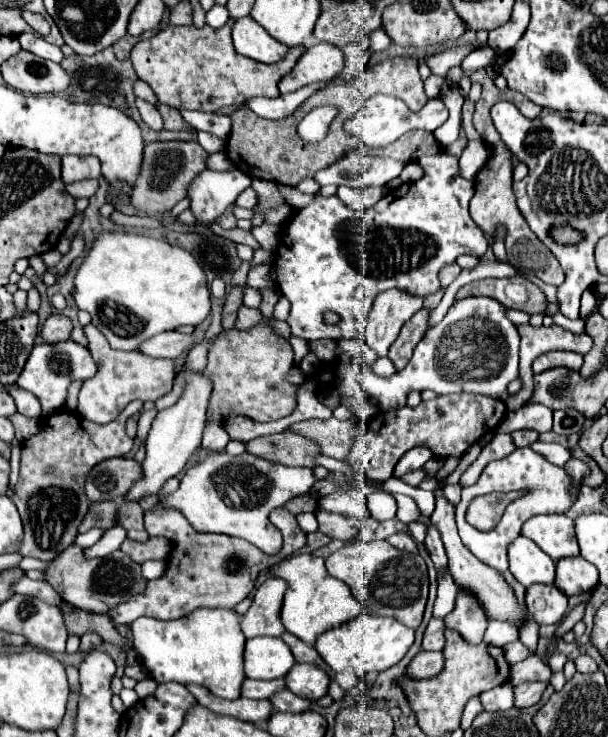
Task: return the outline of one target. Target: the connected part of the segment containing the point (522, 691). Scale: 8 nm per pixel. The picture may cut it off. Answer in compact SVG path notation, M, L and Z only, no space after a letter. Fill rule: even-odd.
M525 682L515 686L515 706L517 708L527 708L539 702L547 688L547 682Z

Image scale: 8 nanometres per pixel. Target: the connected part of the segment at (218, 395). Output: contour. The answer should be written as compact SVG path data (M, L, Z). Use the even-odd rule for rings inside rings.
M259 324L251 330L225 330L215 344L209 350L209 364L205 368L205 376L213 382L213 392L209 398L209 408L207 408L207 420L209 422L225 422L225 418L229 414L237 414L237 416L245 416L251 418L255 422L271 422L271 420L279 420L287 414L291 414L297 406L297 384L287 382L287 374L293 368L293 348L287 340L279 338L269 326Z

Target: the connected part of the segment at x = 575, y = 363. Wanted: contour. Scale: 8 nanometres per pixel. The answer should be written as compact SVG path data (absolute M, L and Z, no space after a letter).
M547 352L539 356L533 364L533 372L545 372L549 368L569 368L569 370L579 370L583 364L583 356L575 352Z

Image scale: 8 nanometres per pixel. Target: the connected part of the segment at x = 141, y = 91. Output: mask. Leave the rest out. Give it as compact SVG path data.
M143 80L135 82L135 94L137 94L141 100L145 100L145 102L149 102L149 104L153 104L153 106L157 106L157 104L159 104L159 98L157 98L157 96L155 96L155 92L151 90L151 86L149 86L149 84L145 84Z

